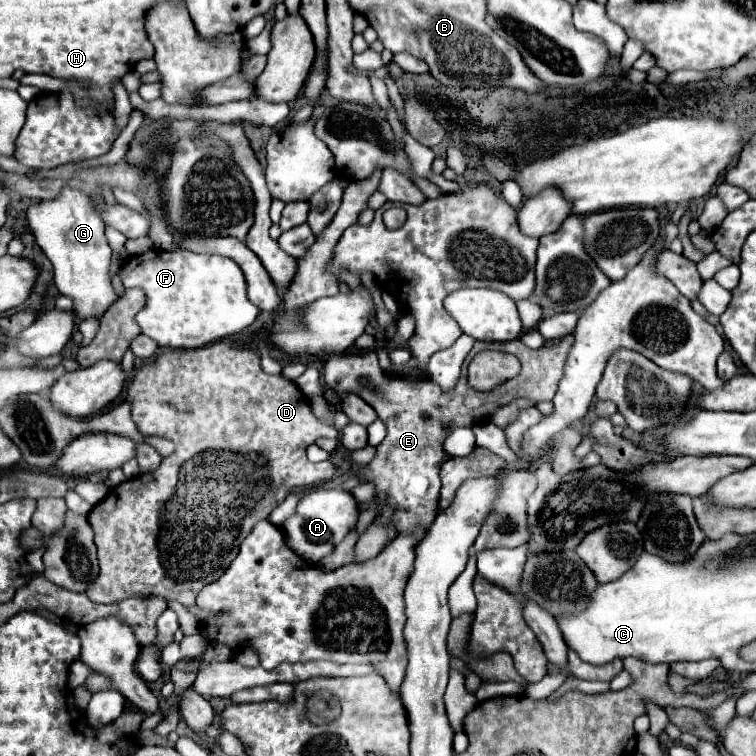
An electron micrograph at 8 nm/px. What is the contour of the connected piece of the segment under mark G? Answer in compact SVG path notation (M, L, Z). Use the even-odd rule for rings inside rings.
M64 186L54 200L42 200L30 204L26 210L28 230L36 238L36 244L48 256L54 266L54 282L60 294L74 298L74 312L80 320L100 316L116 302L114 288L110 284L108 266L112 248L104 236L104 222L94 212L90 196L72 186Z

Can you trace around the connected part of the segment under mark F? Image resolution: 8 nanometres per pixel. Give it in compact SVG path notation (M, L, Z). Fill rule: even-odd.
M150 250L140 256L130 256L120 268L120 278L124 288L142 288L146 292L146 306L136 314L136 322L144 336L150 336L162 348L200 348L230 334L242 332L250 326L258 308L246 296L246 280L240 266L224 256L208 256L208 254L192 254L188 250L164 252Z

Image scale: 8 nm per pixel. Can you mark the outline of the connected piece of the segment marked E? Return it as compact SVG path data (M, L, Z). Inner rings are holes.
M568 334L564 336L564 340L560 340L560 344L556 344L556 348L540 348L540 350L530 350L526 348L520 340L512 340L512 342L502 342L502 344L494 344L494 342L474 342L474 348L468 356L468 360L478 354L480 350L484 348L490 348L490 350L502 350L502 352L510 352L514 354L516 358L520 358L522 362L522 372L518 374L518 378L512 378L504 384L500 384L498 388L490 390L490 392L474 392L472 388L468 388L466 384L466 364L462 366L462 374L460 374L460 380L456 382L456 386L452 390L442 390L434 380L430 378L424 378L424 380L414 380L414 382L408 382L406 378L402 376L392 376L388 378L388 374L380 368L378 364L378 356L374 356L374 352L364 352L364 354L336 354L336 356L330 356L326 366L324 366L324 382L338 390L338 392L352 392L352 394L358 394L366 404L370 404L378 418L386 424L386 438L382 440L382 444L376 446L376 456L374 460L364 466L360 470L360 478L374 484L376 488L376 494L370 502L364 502L360 504L360 510L368 510L368 508L378 508L378 516L376 518L384 518L388 520L390 526L396 528L398 534L410 534L416 536L416 540L424 540L424 536L428 534L428 528L432 526L436 514L438 514L438 498L440 498L440 466L450 458L446 452L444 452L444 440L446 436L456 430L456 428L472 428L474 424L478 422L484 422L488 420L488 416L492 416L500 406L506 406L510 404L512 400L516 398L526 398L526 400L532 400L532 402L540 402L540 400L552 400L554 394L556 394L556 388L558 388L558 382L560 378L564 376L564 364L566 364L566 358L568 358L568 352L574 344L574 334Z

